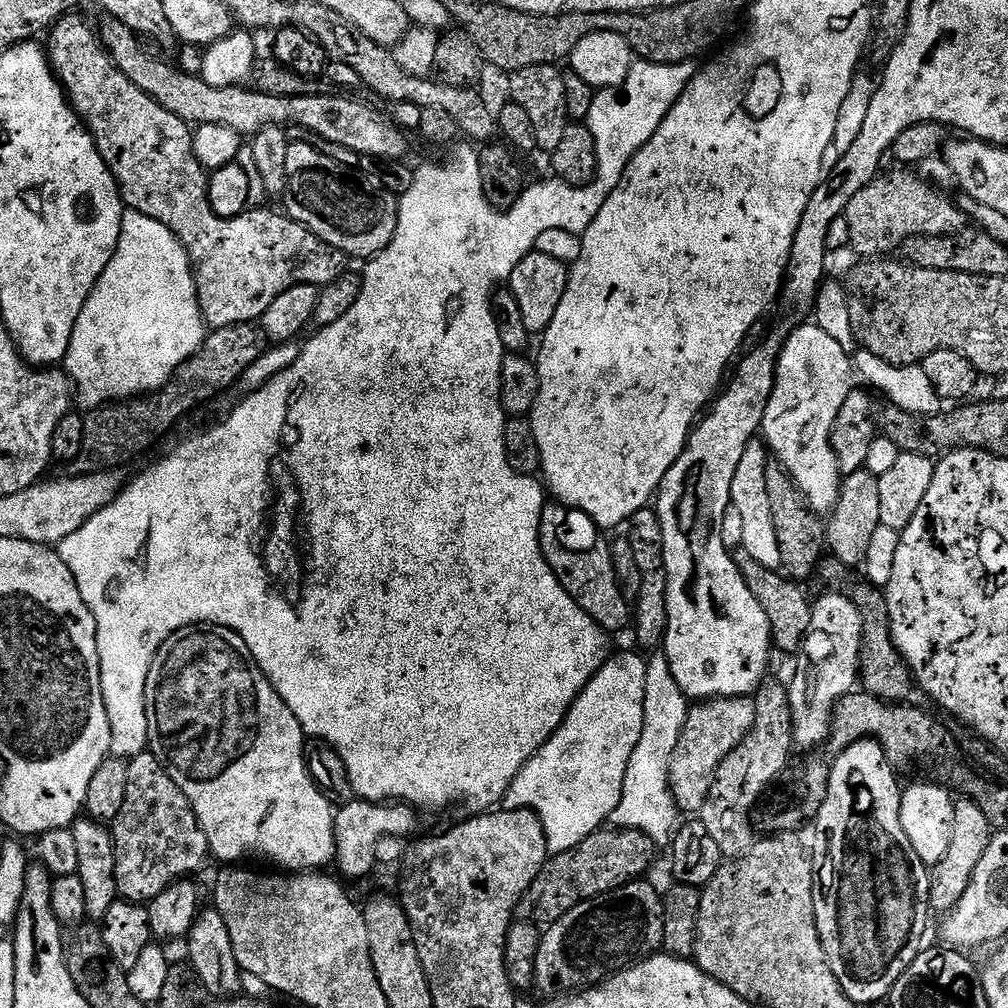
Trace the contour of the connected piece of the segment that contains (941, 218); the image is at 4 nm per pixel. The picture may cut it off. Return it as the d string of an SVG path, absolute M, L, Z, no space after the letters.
M896 170L877 175L850 202L846 213L848 220L848 240L860 258L884 258L895 248L903 249L913 238L926 236L959 237L959 232L967 224L969 217L964 215L955 199L947 200L936 188L931 188L924 180L919 180L912 170Z

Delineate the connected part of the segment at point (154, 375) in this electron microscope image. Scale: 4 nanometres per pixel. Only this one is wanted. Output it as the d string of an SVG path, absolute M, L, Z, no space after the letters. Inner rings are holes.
M125 211L122 218L122 234L120 241L116 247L114 258L110 262L110 266L106 266L106 270L102 274L102 278L98 278L98 282L94 286L94 290L88 296L88 300L82 306L82 314L78 314L78 322L74 326L74 334L70 342L70 350L68 357L64 360L62 368L72 386L75 395L85 404L85 409L91 410L101 408L103 404L110 404L118 400L130 400L138 396L143 396L149 392L157 392L161 386L168 383L170 379L170 367L179 366L186 363L198 349L200 349L202 341L206 336L206 325L204 316L200 312L200 303L196 297L196 277L192 261L188 258L188 251L182 246L182 242L170 230L166 230L166 226L162 226L162 222L158 222L154 218L146 218L146 214L141 212Z

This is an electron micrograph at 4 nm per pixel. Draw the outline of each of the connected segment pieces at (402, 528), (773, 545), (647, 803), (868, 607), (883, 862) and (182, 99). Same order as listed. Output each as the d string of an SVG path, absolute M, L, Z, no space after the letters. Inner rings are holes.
M637 59L633 63L630 74L626 82L618 88L606 88L597 91L594 98L594 106L590 106L590 114L586 121L586 127L592 131L592 137L596 143L596 179L591 184L586 184L582 188L574 188L570 184L555 182L556 184L532 184L529 183L524 189L524 193L518 198L518 202L513 208L501 210L495 208L486 198L482 190L482 178L480 177L480 152L477 149L464 148L449 164L428 164L425 168L417 167L415 169L416 177L410 186L410 190L405 196L399 197L400 217L396 234L390 246L386 251L380 252L367 261L368 269L363 269L362 275L362 294L358 294L358 302L350 309L350 314L338 318L338 322L329 324L319 329L320 333L313 338L307 345L303 345L300 357L296 360L294 366L287 368L278 378L266 382L256 392L247 393L243 397L244 401L225 418L224 424L216 424L209 432L200 432L197 436L192 436L189 440L184 440L169 456L161 458L157 464L152 464L136 481L125 483L121 488L119 496L114 497L106 507L82 530L78 530L70 538L62 541L58 546L58 551L62 562L70 566L70 574L74 574L74 582L78 582L78 590L82 594L82 602L94 614L96 623L96 637L98 638L98 654L102 658L102 671L104 674L104 701L106 702L106 718L110 718L110 746L111 755L117 760L125 762L132 761L138 754L149 751L148 746L148 675L152 669L152 663L156 661L156 655L160 649L161 643L168 639L169 635L183 628L193 626L215 626L217 628L228 628L231 632L236 632L244 639L246 646L250 646L250 654L258 662L260 669L266 674L268 681L278 690L278 694L286 702L286 706L298 718L302 726L305 737L315 738L317 741L329 744L333 750L346 762L350 782L352 783L353 793L361 800L370 800L373 802L403 802L417 810L423 808L452 808L459 802L462 807L468 811L468 814L483 814L489 810L495 809L504 799L508 788L516 778L516 774L522 770L532 755L536 753L547 740L556 733L561 720L566 718L568 711L572 709L572 704L582 694L584 688L598 674L600 667L608 661L610 649L608 649L609 633L599 628L570 598L570 594L562 586L562 582L550 570L550 566L544 557L544 551L540 545L540 519L544 513L546 503L546 488L536 476L521 476L510 466L508 455L506 454L506 442L504 441L504 426L506 423L506 413L500 404L500 379L502 378L502 366L506 349L502 338L498 334L498 322L494 311L494 293L498 286L503 282L511 281L514 270L522 258L526 258L528 253L533 251L542 238L545 230L570 230L571 232L582 234L598 218L598 210L610 198L610 194L618 186L618 182L624 177L624 172L629 164L640 150L652 138L656 131L662 126L668 111L678 102L680 95L686 90L688 83L696 77L698 71L697 65L693 61L687 60L681 64L655 64L649 60Z
M763 439L752 440L742 453L742 462L738 462L738 471L734 474L731 505L736 507L743 519L743 551L762 562L762 566L779 569L784 562L784 555L778 546L778 530L774 514L770 510L770 490L766 488L766 470L770 463L770 449Z
M663 654L651 655L647 666L642 735L631 755L626 782L623 783L623 798L615 808L611 821L617 827L636 829L647 834L657 845L671 841L680 818L672 796L669 774L672 772L674 750L688 721L689 707L690 698L673 678L669 660Z
M824 558L819 561L819 576L820 584L824 590L831 589L833 593L845 596L850 602L854 602L854 606L858 606L864 619L864 651L859 675L863 691L878 697L879 700L887 700L897 704L915 701L917 699L916 692L918 696L918 685L911 668L904 661L903 654L896 649L885 589L880 588L877 584L872 584L863 575L847 568L844 563L835 558Z
M869 738L851 744L845 752L839 753L831 761L832 776L828 779L828 793L826 802L822 802L822 810L816 815L814 829L816 828L816 845L811 845L810 855L814 869L812 893L814 894L814 918L818 926L818 934L822 938L822 950L826 950L826 958L830 962L830 970L834 970L834 978L842 986L842 990L858 1006L876 1004L879 1000L887 1001L892 994L892 987L906 974L909 966L918 959L925 947L924 935L928 932L928 912L932 903L932 881L930 879L929 865L918 858L914 846L910 846L910 838L906 838L906 830L902 830L900 817L900 797L902 784L896 781L897 769L893 761L888 759L888 753L881 744Z
M104 18L101 24L98 24L98 35L100 43L104 45L105 50L111 54L112 60L118 68L154 102L161 104L170 114L182 118L189 126L199 126L201 124L217 124L232 128L241 138L251 138L263 128L274 128L277 126L289 126L288 124L297 124L300 128L305 128L308 132L313 132L316 136L321 136L328 144L337 144L340 148L345 148L348 152L357 152L360 156L377 156L377 161L387 162L390 160L403 161L404 155L408 152L408 140L406 132L401 128L391 115L383 116L376 108L371 108L368 104L363 104L360 100L351 100L351 95L336 94L340 96L324 96L317 94L314 96L267 96L252 91L248 86L237 86L234 88L219 88L210 86L203 78L192 76L189 72L184 72L175 63L167 64L164 60L159 60L156 56L151 56L144 49L145 41L137 36L135 32L125 26L122 22L111 18Z

